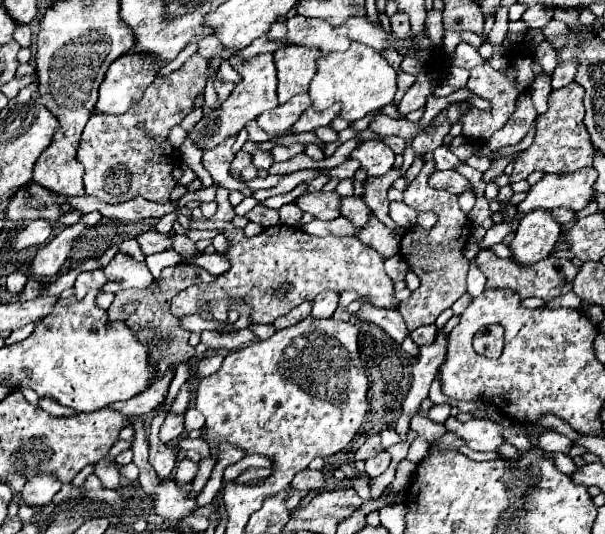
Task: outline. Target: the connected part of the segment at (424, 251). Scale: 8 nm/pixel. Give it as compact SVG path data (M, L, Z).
M434 160L424 162L420 174L412 180L412 184L404 190L404 202L418 212L434 212L438 216L438 222L434 228L424 230L420 226L408 228L402 236L402 250L400 256L406 260L410 270L420 278L420 288L412 292L412 296L404 302L400 302L400 314L408 326L408 330L414 330L424 324L434 324L434 320L450 308L464 292L466 292L466 272L468 262L464 260L464 246L472 232L472 222L458 206L458 196L450 194L446 190L434 190L428 186L428 176L436 170Z

